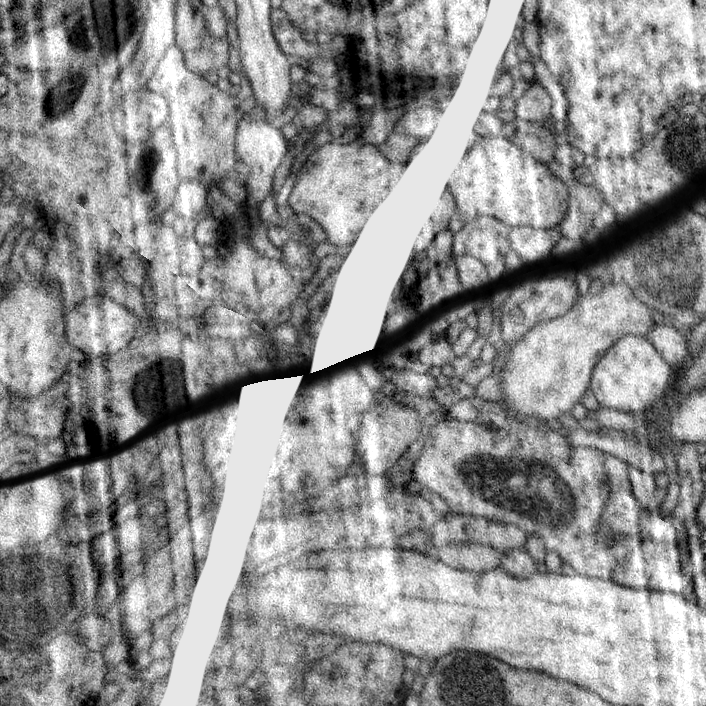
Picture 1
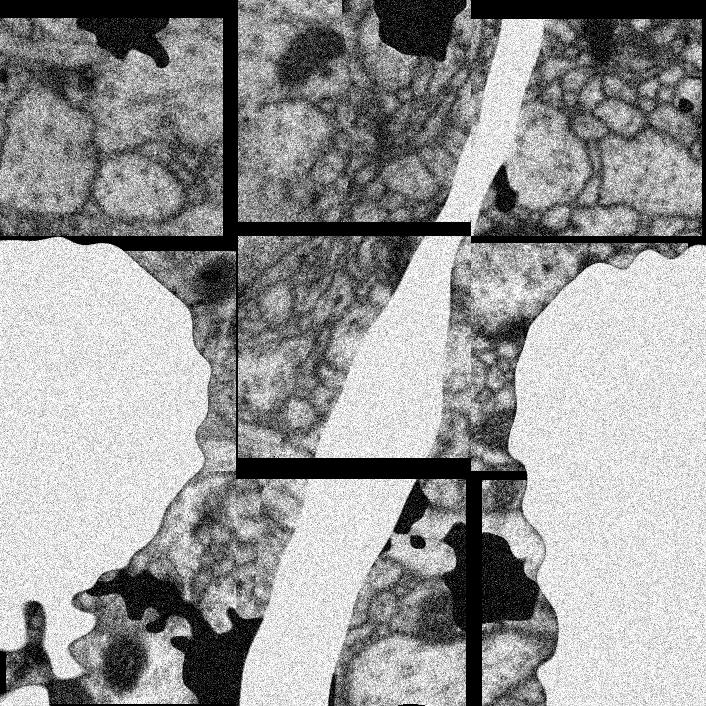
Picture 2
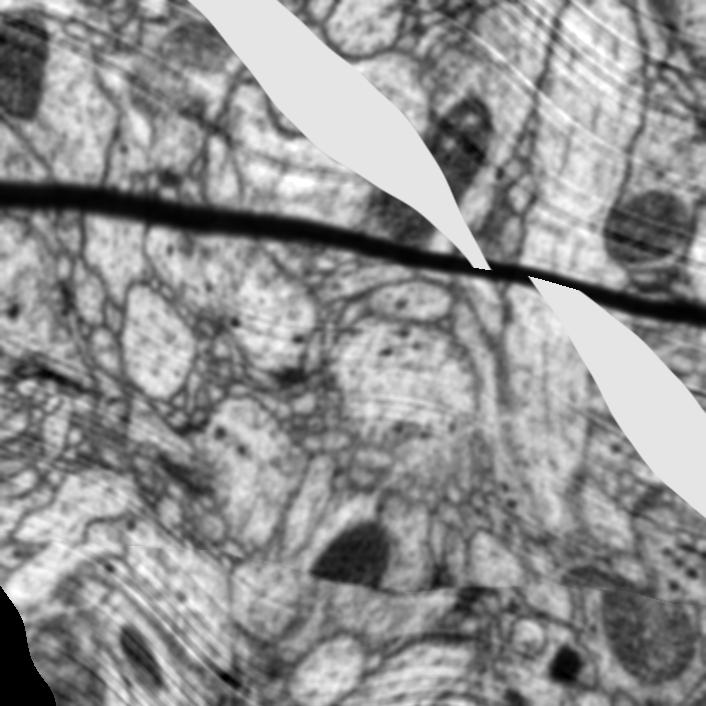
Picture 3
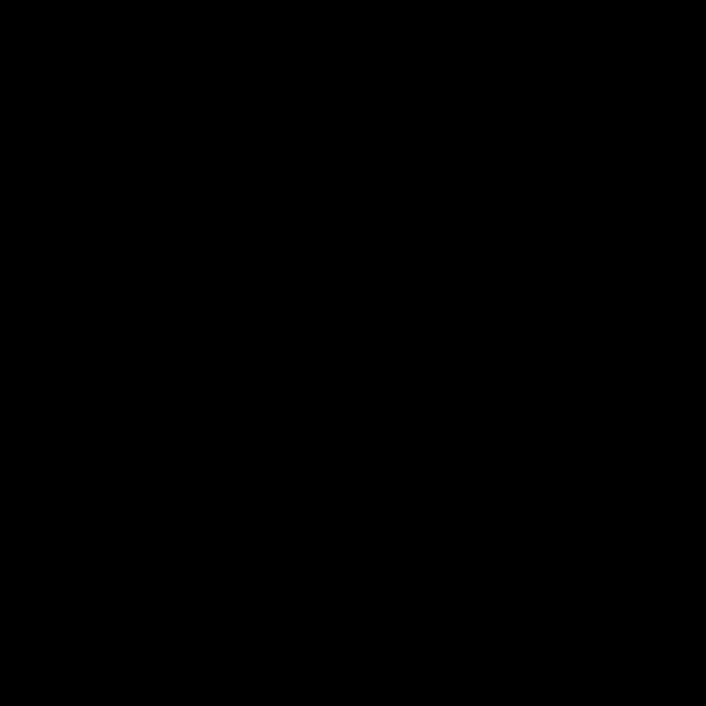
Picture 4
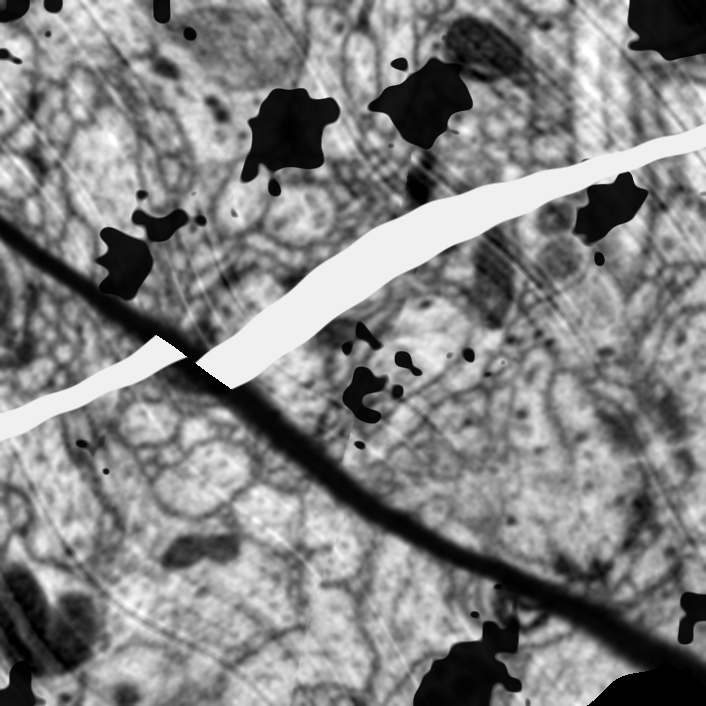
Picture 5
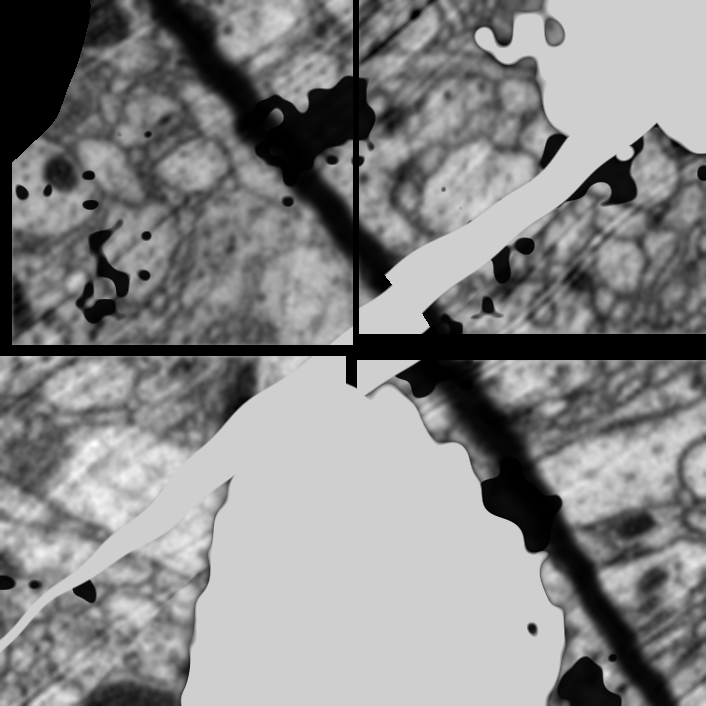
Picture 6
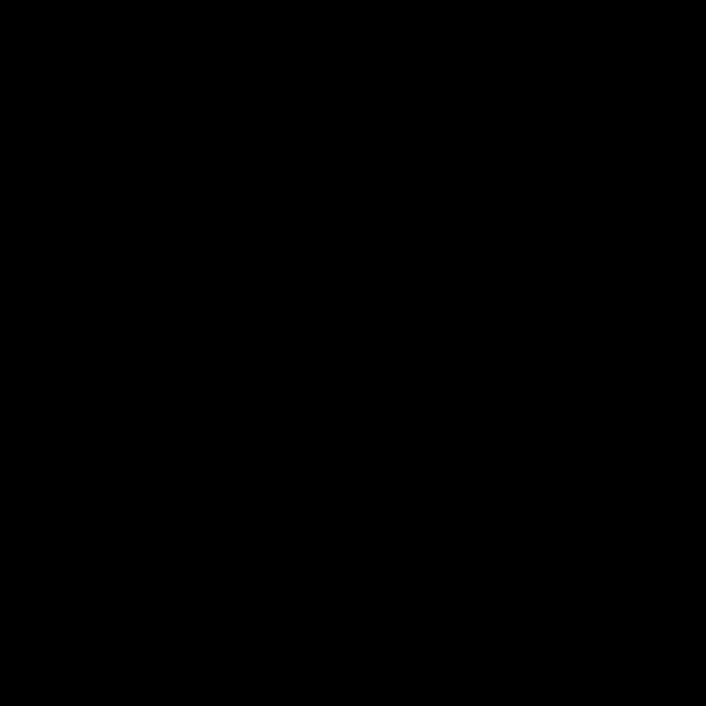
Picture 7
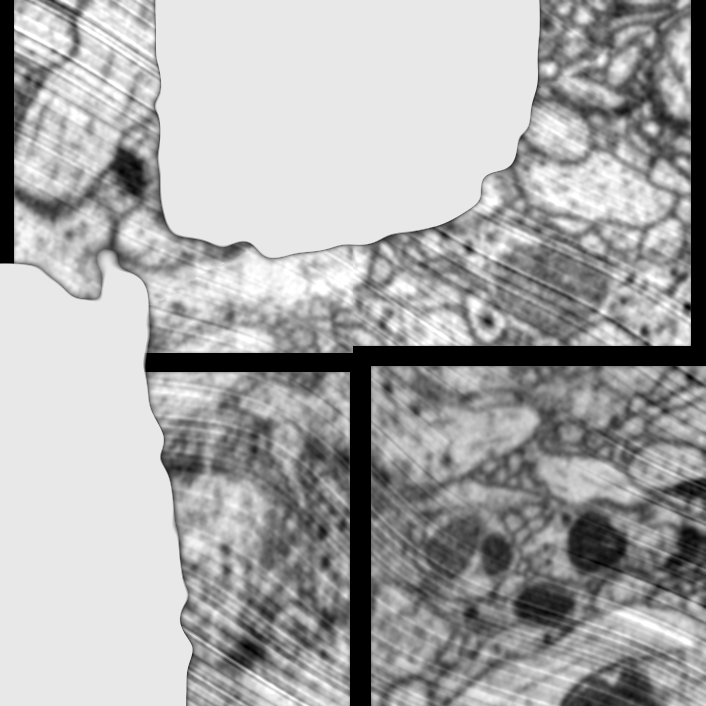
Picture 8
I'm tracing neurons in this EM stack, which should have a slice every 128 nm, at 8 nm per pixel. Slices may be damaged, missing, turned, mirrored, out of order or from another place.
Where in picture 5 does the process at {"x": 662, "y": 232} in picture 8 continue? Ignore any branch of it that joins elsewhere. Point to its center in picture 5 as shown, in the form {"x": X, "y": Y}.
{"x": 159, "y": 125}

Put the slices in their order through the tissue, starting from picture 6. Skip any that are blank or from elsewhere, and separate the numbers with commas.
6, 3, 1, 2, 5, 8

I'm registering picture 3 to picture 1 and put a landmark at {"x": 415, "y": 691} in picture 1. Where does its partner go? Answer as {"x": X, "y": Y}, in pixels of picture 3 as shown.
{"x": 652, "y": 278}

